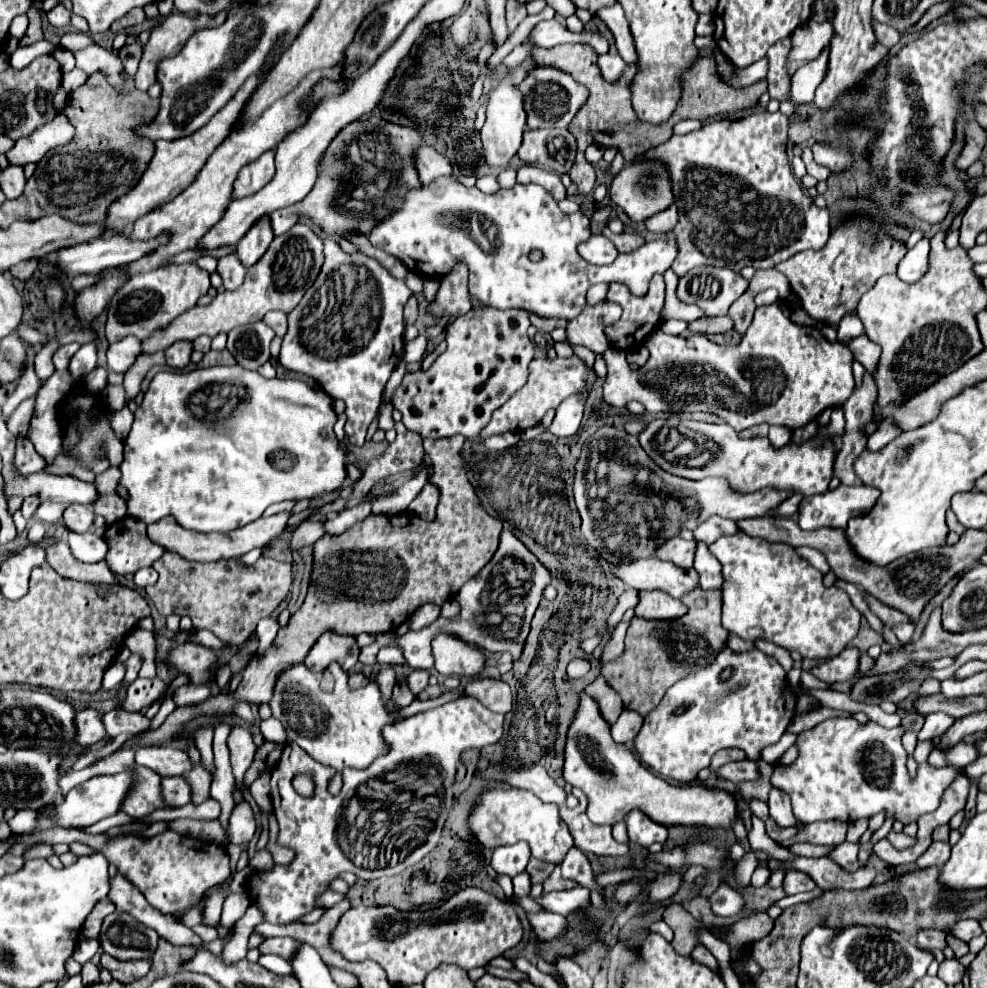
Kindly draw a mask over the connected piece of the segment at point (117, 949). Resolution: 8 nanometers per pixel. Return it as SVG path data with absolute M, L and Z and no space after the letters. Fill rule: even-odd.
M125 912L105 916L101 924L101 948L117 960L147 960L155 954L159 936Z

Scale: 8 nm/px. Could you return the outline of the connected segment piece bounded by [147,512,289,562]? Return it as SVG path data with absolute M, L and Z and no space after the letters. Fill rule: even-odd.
M283 512L283 514L271 516L271 518L257 518L255 522L249 522L247 526L231 530L227 534L223 534L223 532L203 534L203 532L183 530L175 522L175 518L167 516L167 518L163 518L163 520L155 522L155 524L149 524L147 526L147 536L151 538L151 542L159 542L159 546L163 546L169 552L177 552L185 560L193 560L193 562L217 562L217 560L223 560L223 558L239 558L239 556L247 554L253 548L261 548L261 546L269 544L271 540L275 540L285 530L287 520L289 520L289 512Z

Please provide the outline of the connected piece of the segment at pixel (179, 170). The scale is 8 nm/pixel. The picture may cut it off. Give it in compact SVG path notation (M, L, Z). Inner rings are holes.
M247 78L247 82L243 84L243 90L237 90L235 98L231 98L231 102L227 102L227 106L223 110L219 110L219 114L215 114L215 118L211 118L211 122L207 122L207 126L203 126L203 130L197 130L191 136L171 140L171 142L169 140L157 140L155 142L157 144L155 156L153 156L147 172L139 180L139 184L131 190L131 194L125 194L123 198L119 198L117 202L111 204L109 216L105 220L107 228L111 232L121 232L123 226L127 226L129 222L135 222L143 214L149 214L151 210L155 210L157 206L161 206L165 202L171 202L175 198L175 194L185 190L197 178L197 174L203 168L203 164L207 162L207 158L217 150L217 146L241 122L243 108L247 104L247 100L251 98L251 94L255 92L255 88L259 86L259 82L261 82L261 78Z

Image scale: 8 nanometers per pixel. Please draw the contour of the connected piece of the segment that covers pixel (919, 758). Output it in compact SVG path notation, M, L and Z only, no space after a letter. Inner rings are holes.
M925 740L925 742L919 742L919 744L917 744L917 748L915 748L915 754L913 754L913 756L915 756L915 762L917 762L917 764L925 762L931 750L933 750L933 746L931 746L931 740Z

